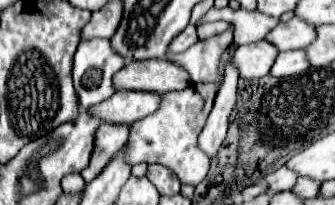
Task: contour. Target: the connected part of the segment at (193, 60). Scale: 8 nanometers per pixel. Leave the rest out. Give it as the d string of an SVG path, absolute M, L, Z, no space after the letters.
M230 23L230 28L222 35L214 35L208 39L198 41L184 53L166 53L166 59L172 63L178 63L182 69L188 71L190 79L200 83L200 81L218 81L218 63L222 49L228 47L233 42L234 26Z

